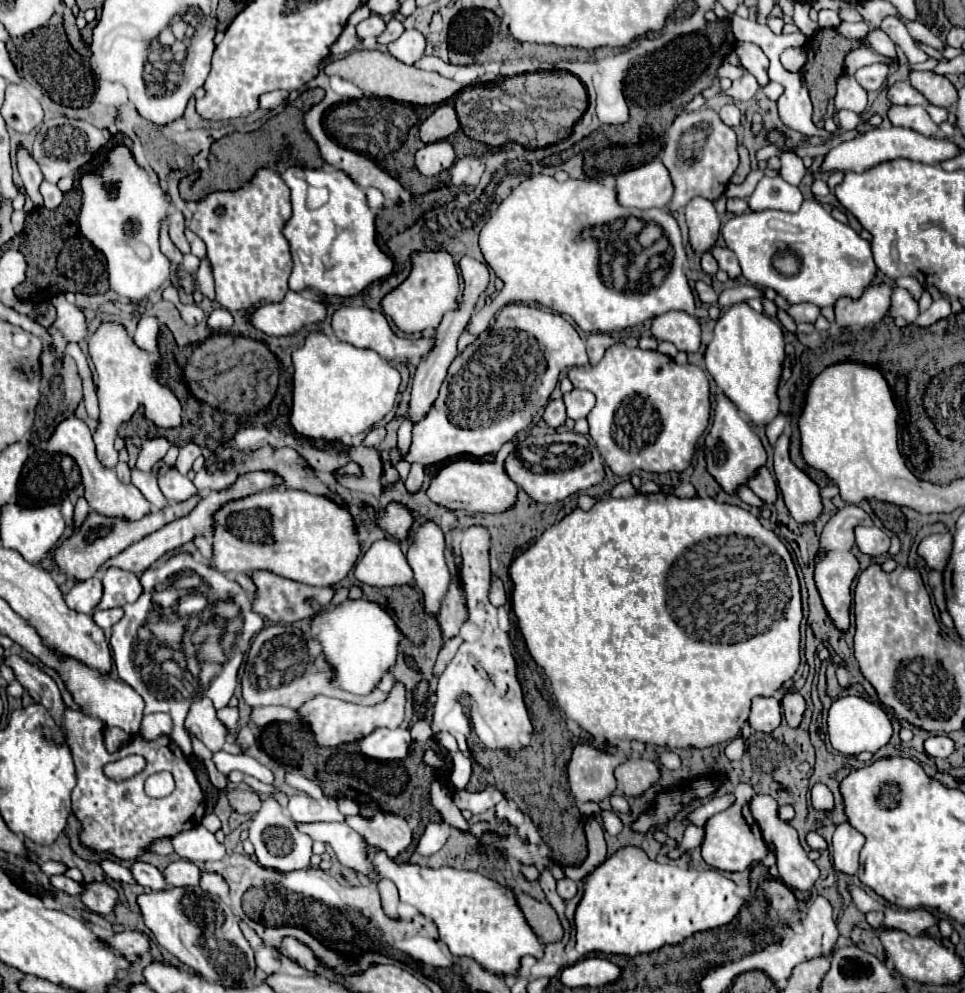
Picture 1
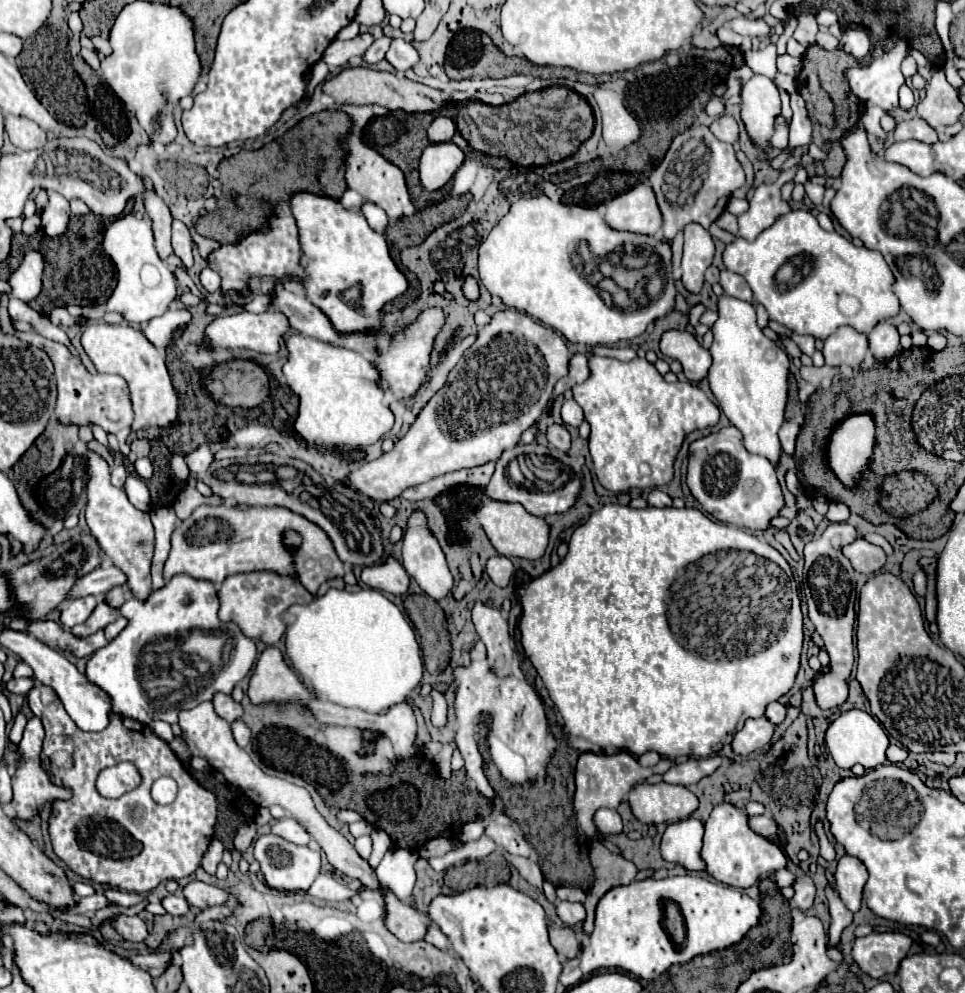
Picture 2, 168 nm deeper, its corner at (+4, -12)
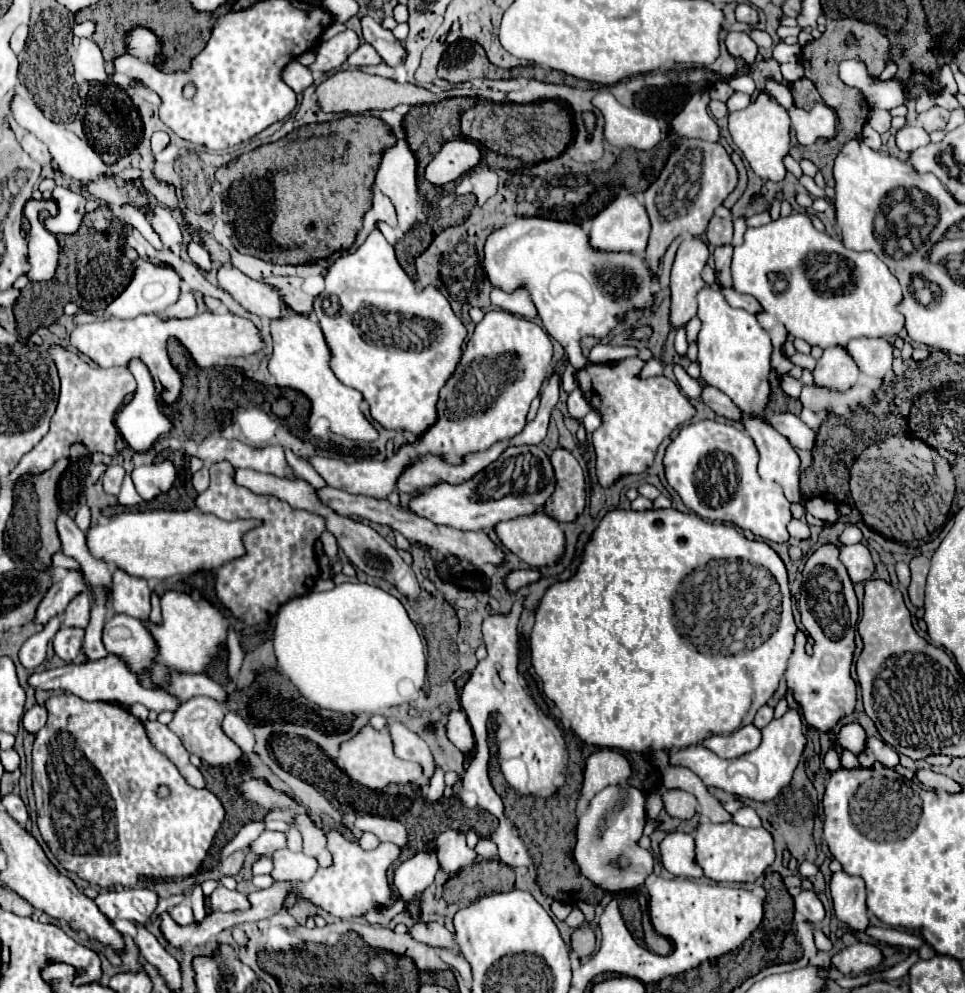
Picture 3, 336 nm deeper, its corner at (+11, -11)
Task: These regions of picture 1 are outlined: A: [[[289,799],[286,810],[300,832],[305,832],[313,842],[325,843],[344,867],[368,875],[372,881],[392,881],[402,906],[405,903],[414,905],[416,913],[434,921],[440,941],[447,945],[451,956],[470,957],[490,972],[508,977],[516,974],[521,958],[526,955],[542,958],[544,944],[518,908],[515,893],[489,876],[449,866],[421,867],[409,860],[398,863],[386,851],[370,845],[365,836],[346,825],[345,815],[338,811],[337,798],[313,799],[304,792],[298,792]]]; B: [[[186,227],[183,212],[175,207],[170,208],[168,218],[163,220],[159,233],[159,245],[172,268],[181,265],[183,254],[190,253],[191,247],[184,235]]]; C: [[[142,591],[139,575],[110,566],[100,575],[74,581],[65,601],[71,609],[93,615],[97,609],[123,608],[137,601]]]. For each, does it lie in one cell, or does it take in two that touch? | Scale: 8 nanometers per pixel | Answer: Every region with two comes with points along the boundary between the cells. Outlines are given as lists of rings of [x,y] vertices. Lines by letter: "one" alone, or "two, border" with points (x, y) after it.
A: two, border (295, 822), (320, 821), (344, 822)
B: two, border (167, 220), (166, 226), (169, 239), (183, 253)
C: two, border (100, 575), (102, 595), (97, 608)

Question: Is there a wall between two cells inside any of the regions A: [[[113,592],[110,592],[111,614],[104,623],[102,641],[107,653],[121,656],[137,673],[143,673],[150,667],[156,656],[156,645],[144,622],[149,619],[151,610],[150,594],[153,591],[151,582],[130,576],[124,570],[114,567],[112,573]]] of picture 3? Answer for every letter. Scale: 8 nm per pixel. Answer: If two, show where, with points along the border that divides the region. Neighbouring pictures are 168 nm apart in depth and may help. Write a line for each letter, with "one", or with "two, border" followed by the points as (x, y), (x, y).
A: two, border (111, 612), (124, 613), (144, 621)

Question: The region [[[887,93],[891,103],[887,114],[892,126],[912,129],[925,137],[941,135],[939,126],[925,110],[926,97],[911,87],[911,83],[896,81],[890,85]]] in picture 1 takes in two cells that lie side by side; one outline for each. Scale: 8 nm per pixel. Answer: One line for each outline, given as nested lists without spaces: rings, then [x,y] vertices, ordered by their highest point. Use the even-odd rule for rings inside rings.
[[[896,81],[892,83],[887,91],[887,99],[891,104],[896,105],[923,105],[927,103],[926,97],[911,87],[908,81]]]
[[[891,104],[887,114],[894,127],[912,129],[920,135],[925,135],[925,137],[941,135],[939,126],[931,119],[923,105]]]

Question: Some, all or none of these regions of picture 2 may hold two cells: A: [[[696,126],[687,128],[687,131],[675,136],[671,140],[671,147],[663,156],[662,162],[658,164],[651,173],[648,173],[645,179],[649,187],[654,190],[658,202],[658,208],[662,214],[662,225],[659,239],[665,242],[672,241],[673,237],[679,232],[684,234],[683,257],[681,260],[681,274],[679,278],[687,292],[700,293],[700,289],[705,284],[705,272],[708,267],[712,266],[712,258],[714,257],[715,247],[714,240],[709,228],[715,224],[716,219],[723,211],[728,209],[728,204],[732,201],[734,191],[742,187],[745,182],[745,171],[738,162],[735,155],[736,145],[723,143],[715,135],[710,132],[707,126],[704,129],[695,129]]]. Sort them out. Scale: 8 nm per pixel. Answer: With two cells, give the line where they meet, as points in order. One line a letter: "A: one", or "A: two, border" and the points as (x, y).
A: two, border (708, 230), (698, 222), (690, 222), (683, 231)

